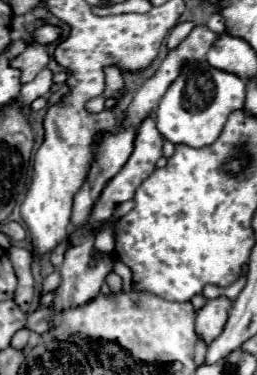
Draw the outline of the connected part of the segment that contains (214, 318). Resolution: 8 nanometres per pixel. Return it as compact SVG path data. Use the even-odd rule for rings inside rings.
M215 297L215 299L207 299L207 303L197 311L197 333L203 341L211 343L221 335L231 305L233 305L231 299Z

